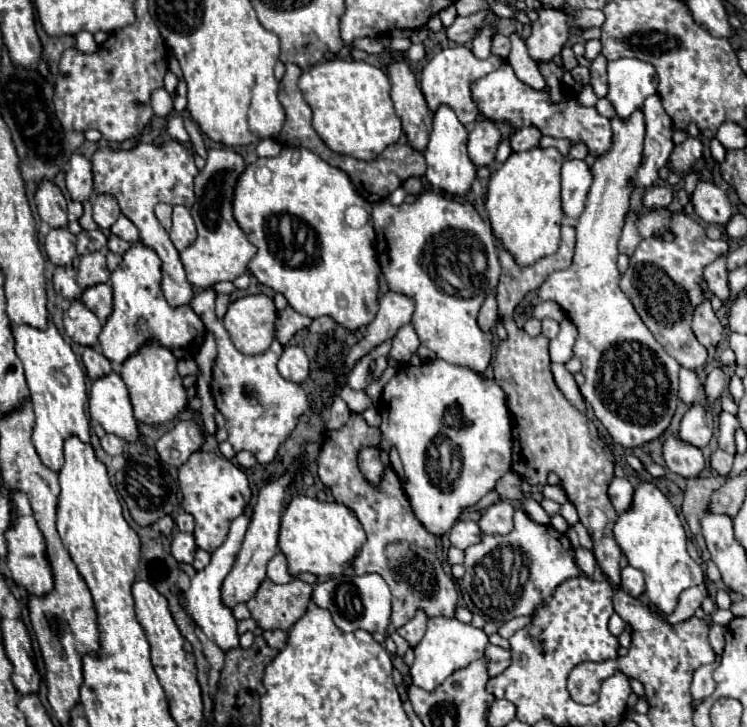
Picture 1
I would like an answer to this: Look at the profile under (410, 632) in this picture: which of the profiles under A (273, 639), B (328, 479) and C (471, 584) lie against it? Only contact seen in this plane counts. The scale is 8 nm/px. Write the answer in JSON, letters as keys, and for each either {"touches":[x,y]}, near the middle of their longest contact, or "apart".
{"A":"apart","B":{"touches":[414,616]},"C":"apart"}

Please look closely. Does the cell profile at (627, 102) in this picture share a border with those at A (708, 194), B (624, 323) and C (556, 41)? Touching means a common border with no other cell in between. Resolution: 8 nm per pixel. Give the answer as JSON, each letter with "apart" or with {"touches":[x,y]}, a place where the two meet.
{"A":"apart","B":{"touches":[628,117]},"C":"apart"}

